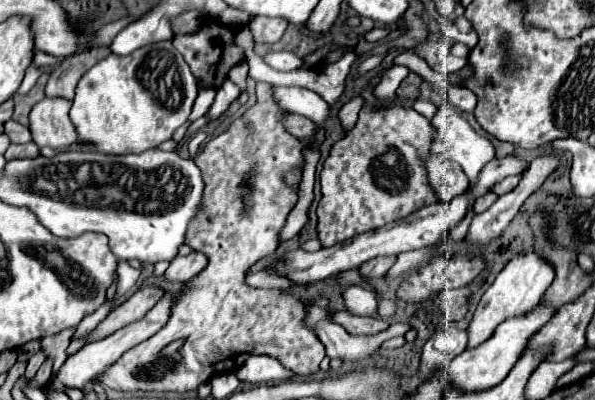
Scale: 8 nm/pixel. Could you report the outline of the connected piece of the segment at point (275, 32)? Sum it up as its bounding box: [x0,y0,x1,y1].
[250,17,288,43]

